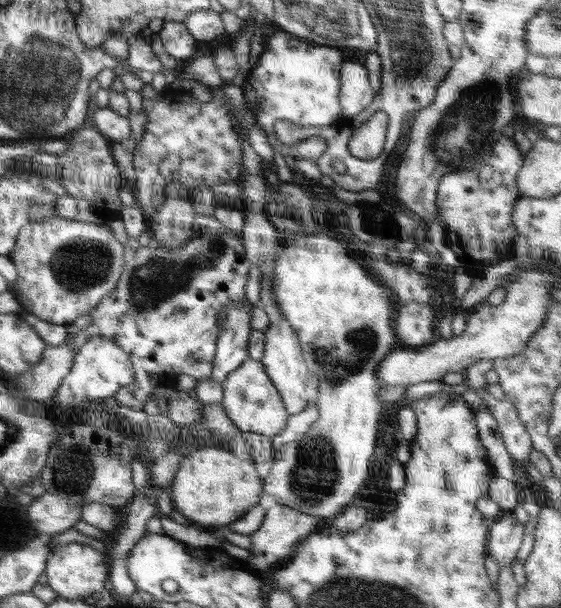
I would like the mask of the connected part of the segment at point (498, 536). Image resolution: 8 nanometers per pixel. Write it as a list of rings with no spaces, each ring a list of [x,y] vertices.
[[[506,511],[491,524],[487,533],[487,554],[500,567],[513,563],[523,541],[524,527],[511,511]]]

